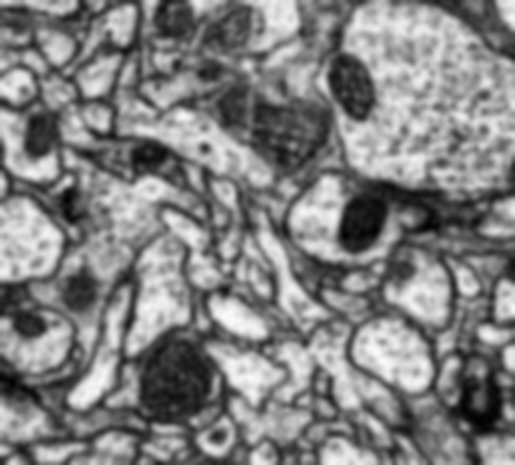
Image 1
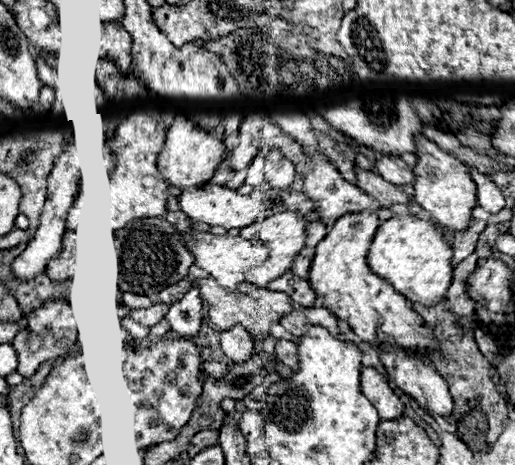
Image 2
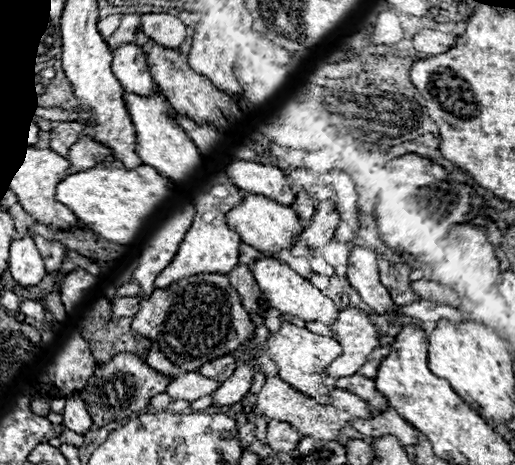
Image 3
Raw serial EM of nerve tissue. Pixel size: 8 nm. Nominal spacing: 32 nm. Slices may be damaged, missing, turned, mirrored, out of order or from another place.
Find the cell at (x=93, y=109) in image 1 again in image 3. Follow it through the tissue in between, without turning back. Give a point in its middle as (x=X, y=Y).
(x=172, y=73)

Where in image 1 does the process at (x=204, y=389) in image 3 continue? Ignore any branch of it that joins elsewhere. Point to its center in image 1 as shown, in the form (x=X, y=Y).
(x=175, y=444)

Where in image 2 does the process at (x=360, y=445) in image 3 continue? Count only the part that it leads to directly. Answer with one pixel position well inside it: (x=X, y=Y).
(x=287, y=352)

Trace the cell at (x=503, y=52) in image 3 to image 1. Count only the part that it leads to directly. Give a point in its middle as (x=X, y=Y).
(x=419, y=96)

